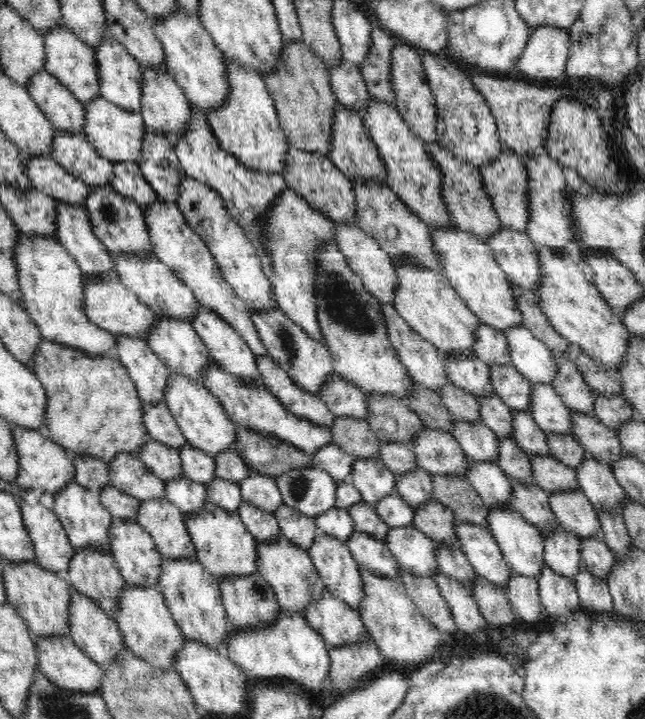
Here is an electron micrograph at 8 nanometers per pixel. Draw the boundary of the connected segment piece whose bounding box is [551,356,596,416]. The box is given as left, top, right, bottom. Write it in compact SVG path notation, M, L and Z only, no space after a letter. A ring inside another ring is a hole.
M569 356L556 359L558 376L552 382L555 391L560 395L564 404L574 412L595 416L594 396L596 395L586 384L577 364Z

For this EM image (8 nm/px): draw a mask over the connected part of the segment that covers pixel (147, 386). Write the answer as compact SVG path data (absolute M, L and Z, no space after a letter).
M115 335L113 355L126 368L140 400L147 406L156 406L164 400L164 388L168 384L170 370L148 346L145 339L137 336Z

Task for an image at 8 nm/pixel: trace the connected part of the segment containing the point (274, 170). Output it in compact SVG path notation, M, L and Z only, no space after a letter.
M227 60L226 67L228 67L228 98L224 100L224 104L220 104L220 108L207 113L207 121L214 136L224 150L232 153L246 167L272 175L282 174L283 170L287 168L284 156L288 154L290 146L282 127L280 127L276 105L266 88L264 79L255 70L250 70L244 64L236 64Z

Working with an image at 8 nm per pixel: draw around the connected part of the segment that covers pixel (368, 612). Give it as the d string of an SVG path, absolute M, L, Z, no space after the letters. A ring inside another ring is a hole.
M359 564L358 567L364 583L364 600L356 610L387 665L394 663L418 669L427 663L440 661L441 632L417 609L402 580L374 574Z

